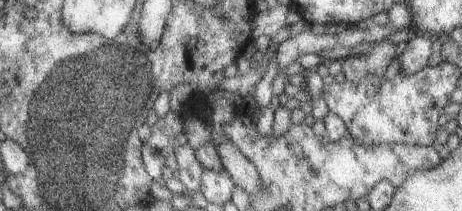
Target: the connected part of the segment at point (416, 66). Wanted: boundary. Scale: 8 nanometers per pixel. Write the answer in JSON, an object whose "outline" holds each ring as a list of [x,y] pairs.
{"outline":[[[411,31],[406,42],[407,46],[405,46],[398,59],[402,73],[409,75],[418,72],[428,64],[432,38],[428,35]]]}

